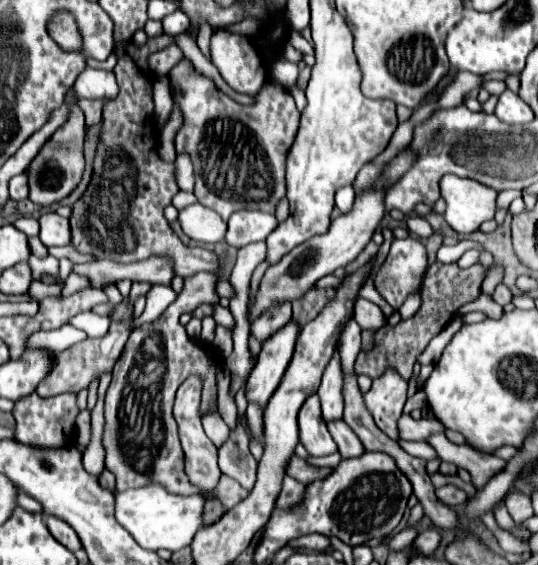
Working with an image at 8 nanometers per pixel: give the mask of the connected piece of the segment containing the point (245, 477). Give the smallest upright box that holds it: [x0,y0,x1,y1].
[218,422,256,490]

